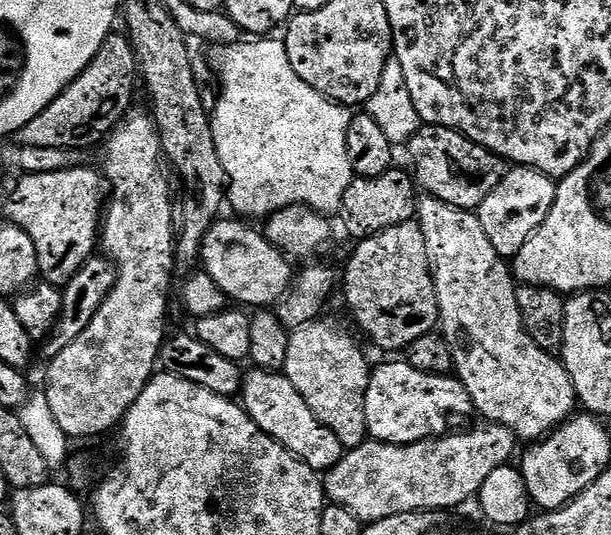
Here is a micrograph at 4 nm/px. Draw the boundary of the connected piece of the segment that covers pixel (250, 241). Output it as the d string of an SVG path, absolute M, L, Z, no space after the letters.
M235 217L230 218L220 218L204 237L201 252L202 270L209 277L213 277L213 281L217 283L217 289L221 289L227 295L228 300L235 302L236 299L239 302L236 304L247 309L274 308L275 304L287 294L293 282L293 270L291 271L290 265L287 264L288 256L271 244L262 230L254 231L250 227L252 226L250 222L240 221Z

